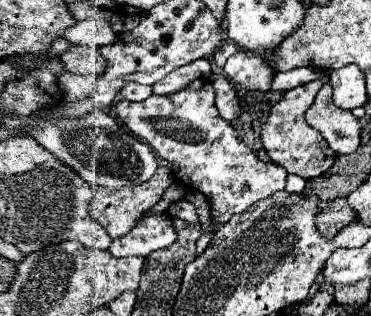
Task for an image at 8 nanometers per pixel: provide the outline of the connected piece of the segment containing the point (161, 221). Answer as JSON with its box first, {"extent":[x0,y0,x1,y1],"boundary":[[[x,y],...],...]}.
{"extent":[108,215,176,257],"boundary":[[[146,215],[142,217],[134,229],[114,239],[108,253],[112,257],[146,257],[156,249],[164,249],[176,241],[176,233],[172,229],[170,215]]]}

